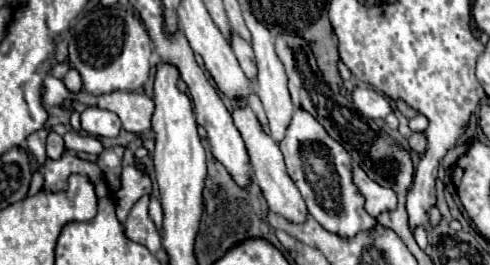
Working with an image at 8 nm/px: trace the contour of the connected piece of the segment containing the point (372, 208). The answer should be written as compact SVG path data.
M357 164L353 166L353 180L365 196L365 210L371 216L377 218L381 212L393 212L393 208L397 208L397 194L391 188L385 188L375 180L369 180L365 170Z

